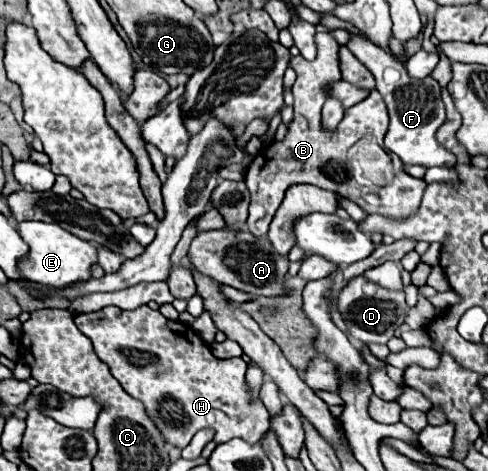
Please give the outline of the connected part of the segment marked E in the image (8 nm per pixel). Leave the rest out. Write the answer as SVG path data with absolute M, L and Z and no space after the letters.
M21 222L17 230L31 248L27 260L19 266L23 276L29 278L31 282L37 282L47 288L63 290L79 282L87 282L91 278L91 266L97 264L95 244L75 238L71 232L61 230L55 224L45 224L45 222Z

